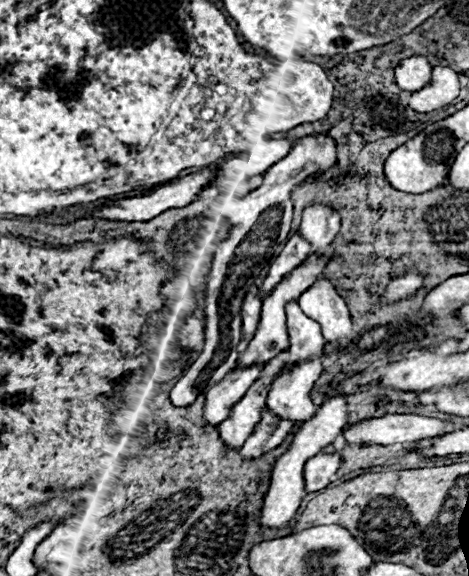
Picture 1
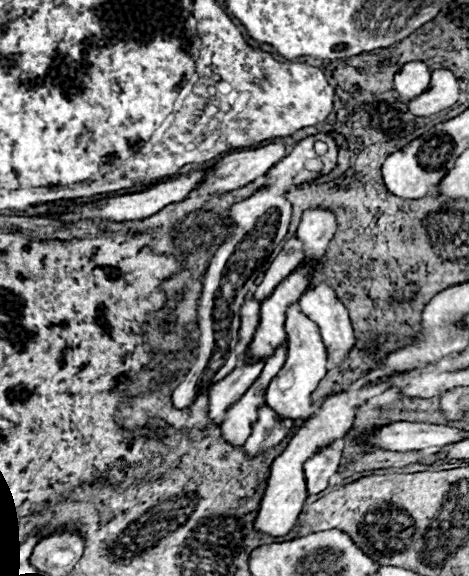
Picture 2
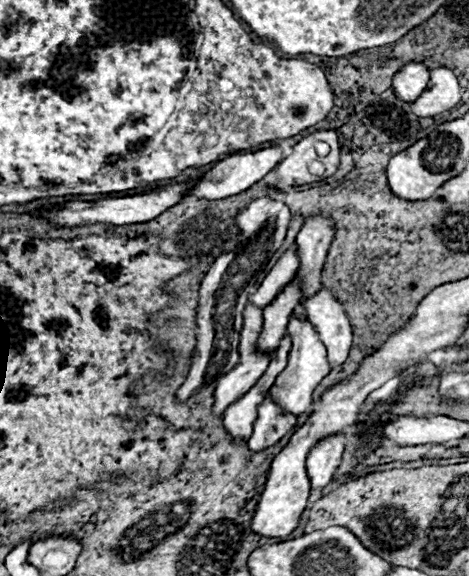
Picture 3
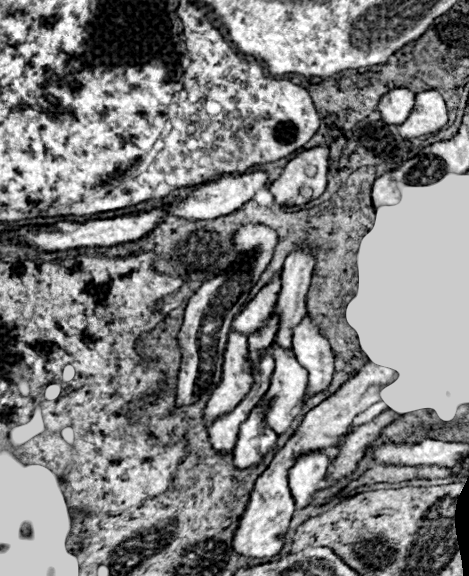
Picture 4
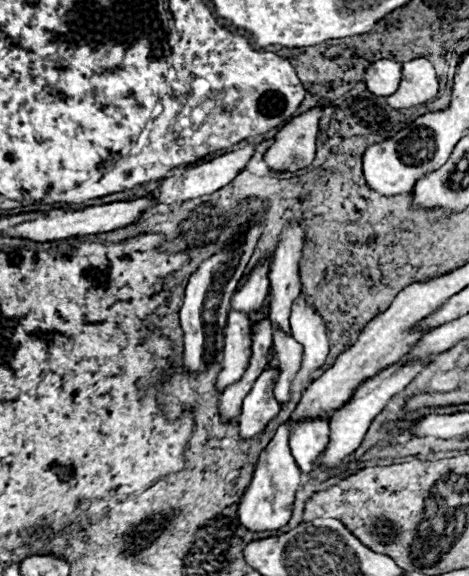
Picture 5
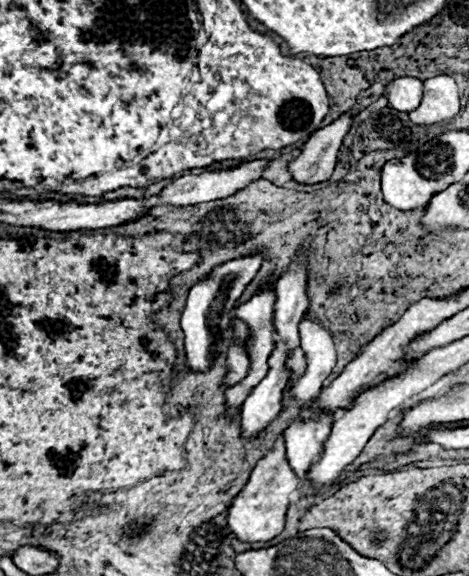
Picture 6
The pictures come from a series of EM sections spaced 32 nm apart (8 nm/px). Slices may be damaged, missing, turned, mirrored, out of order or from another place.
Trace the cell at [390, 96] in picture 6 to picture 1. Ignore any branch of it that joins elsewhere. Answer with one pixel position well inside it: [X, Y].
[413, 74]

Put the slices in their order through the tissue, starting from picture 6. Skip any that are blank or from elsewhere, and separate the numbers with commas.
6, 5, 4, 3, 2, 1

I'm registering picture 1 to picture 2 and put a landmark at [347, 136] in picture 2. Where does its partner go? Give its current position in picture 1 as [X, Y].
[348, 133]

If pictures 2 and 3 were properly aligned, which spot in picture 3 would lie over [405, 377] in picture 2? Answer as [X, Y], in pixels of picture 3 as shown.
[402, 368]

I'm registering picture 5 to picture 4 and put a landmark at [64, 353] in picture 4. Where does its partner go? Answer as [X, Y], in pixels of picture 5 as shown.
[66, 338]

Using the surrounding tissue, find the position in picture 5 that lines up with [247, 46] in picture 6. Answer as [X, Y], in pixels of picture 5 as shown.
[220, 42]

